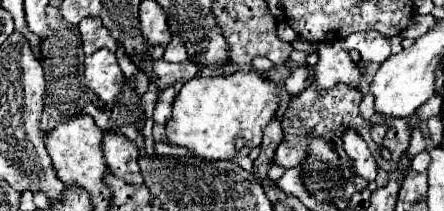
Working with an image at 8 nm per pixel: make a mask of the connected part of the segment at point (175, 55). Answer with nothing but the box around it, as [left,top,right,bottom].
[163,35,189,63]

